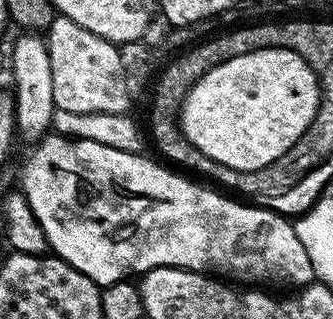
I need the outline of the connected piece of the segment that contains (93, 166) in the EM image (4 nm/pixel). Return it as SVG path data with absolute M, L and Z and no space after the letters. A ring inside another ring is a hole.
M50 133L37 140L31 147L34 148L31 149L30 156L27 157L26 164L22 167L20 190L25 195L32 213L44 233L47 248L57 258L64 260L68 265L72 265L77 271L88 276L93 283L99 285L121 283L127 277L134 277L130 275L138 277L157 267L182 267L186 271L197 271L199 273L218 273L214 272L218 270L230 271L231 277L229 276L229 278L231 280L243 279L246 282L243 284L246 285L266 285L262 284L266 282L295 283L293 286L301 289L315 282L312 261L308 261L308 249L304 249L304 245L300 245L300 237L296 237L296 229L293 222L289 218L286 220L284 216L277 215L274 211L265 211L262 208L265 206L251 205L249 202L239 201L221 190L215 189L210 185L203 185L201 182L195 181L193 178L163 165L161 162L158 162L159 164L153 163L152 160L145 159L145 154L136 151L112 149L112 145L104 145L100 141L88 141L87 139L76 139L57 133Z

